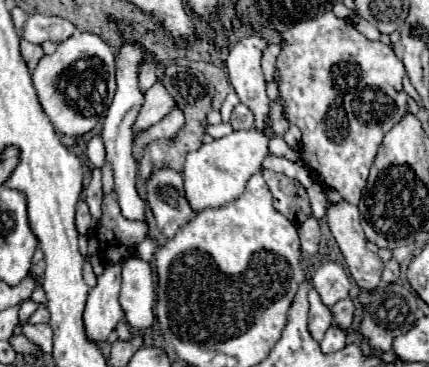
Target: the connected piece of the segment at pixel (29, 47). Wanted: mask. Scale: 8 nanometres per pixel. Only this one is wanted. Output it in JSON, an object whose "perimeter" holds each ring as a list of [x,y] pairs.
{"perimeter":[[[26,40],[20,42],[20,52],[22,52],[22,58],[24,58],[26,64],[28,64],[28,70],[34,70],[34,68],[38,66],[38,60],[44,56],[44,52],[42,52],[40,46],[30,44],[30,42],[26,42]]]}

